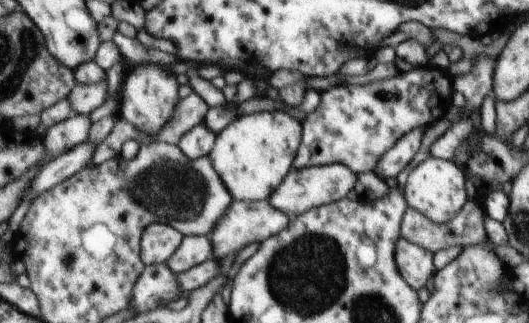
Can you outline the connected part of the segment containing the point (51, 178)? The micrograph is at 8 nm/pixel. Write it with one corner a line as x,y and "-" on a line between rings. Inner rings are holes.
88,140
68,154
60,156
58,160
54,160
50,166
44,166
44,170
34,178
34,182
30,186
30,192
26,194
24,201
33,203
44,192
56,188
71,176
84,170
91,162
94,162
98,147

